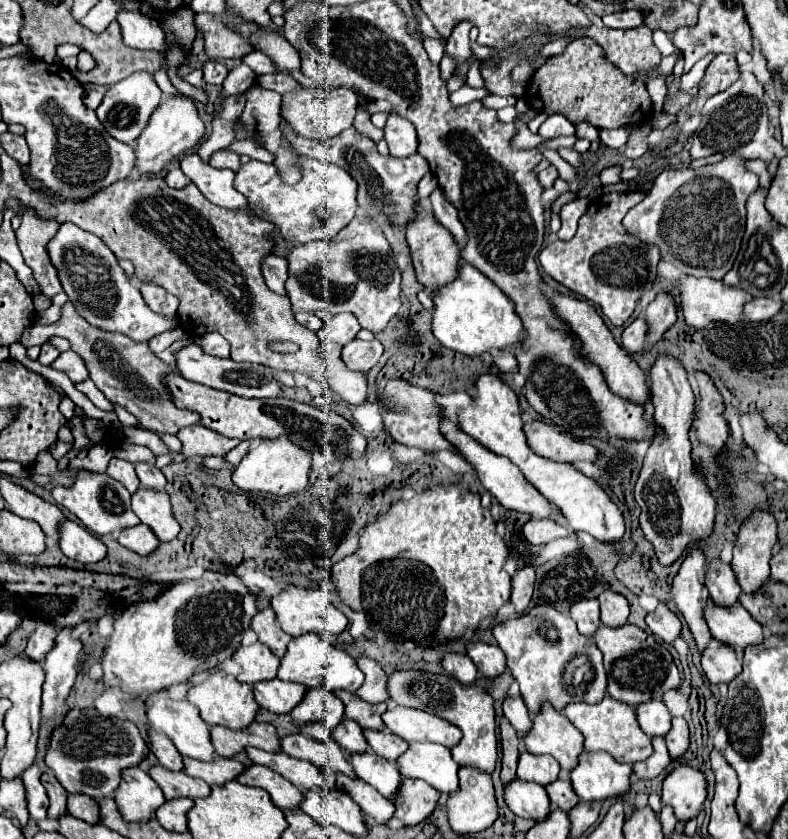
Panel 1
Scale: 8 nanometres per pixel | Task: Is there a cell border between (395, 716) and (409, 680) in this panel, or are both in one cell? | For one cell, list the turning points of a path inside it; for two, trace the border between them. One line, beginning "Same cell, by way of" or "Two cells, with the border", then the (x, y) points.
Two cells, with the border (392, 704), (430, 712), (432, 715), (437, 715), (459, 727), (462, 730), (462, 739), (451, 748)

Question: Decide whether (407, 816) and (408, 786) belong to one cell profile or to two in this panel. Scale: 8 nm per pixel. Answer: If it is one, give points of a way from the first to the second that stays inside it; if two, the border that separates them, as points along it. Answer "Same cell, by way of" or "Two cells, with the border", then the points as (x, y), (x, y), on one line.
Same cell, by way of (412, 813)

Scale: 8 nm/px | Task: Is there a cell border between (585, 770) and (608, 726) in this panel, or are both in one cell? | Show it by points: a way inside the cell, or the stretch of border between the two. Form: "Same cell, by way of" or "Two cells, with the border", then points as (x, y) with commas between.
Two cells, with the border (585, 750), (587, 752), (608, 752), (612, 757), (614, 757), (616, 761), (618, 761), (618, 763), (625, 763), (633, 766)

